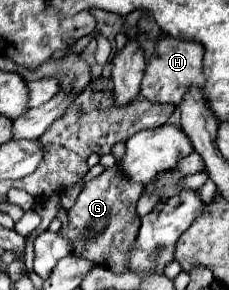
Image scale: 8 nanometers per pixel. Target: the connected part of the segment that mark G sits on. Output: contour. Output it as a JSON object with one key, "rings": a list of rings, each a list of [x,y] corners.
{"rings":[[[117,167],[105,169],[99,177],[89,181],[77,197],[75,205],[69,209],[67,225],[59,229],[59,235],[71,241],[71,253],[81,255],[97,265],[103,265],[113,273],[125,273],[129,247],[139,231],[139,215],[135,211],[135,205],[141,193],[143,187],[125,181]]]}

